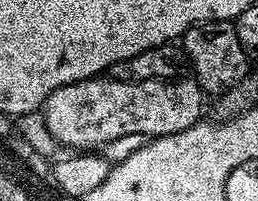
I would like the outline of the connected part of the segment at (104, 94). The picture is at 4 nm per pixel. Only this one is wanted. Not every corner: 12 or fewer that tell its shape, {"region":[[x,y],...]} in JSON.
{"region":[[194,79],[74,81],[48,95],[49,135],[95,151],[198,125]]}

